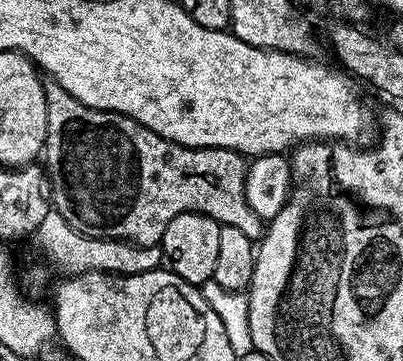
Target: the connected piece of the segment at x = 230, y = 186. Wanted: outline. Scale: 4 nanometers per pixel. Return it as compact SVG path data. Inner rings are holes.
M50 78L44 79L44 92L46 93L48 132L42 159L46 164L48 179L52 182L52 207L58 213L62 213L62 217L66 217L66 222L73 229L78 229L78 233L99 239L121 239L124 243L137 243L140 247L154 247L159 244L161 237L166 233L166 225L170 225L170 221L174 221L174 217L178 217L178 213L202 213L206 217L218 221L221 227L239 229L241 233L246 233L246 237L250 237L254 241L263 236L266 230L265 220L260 219L258 213L254 213L246 201L246 189L244 188L246 159L240 152L221 147L183 147L172 143L166 137L158 137L158 133L146 129L146 125L138 125L138 121L134 121L130 117L82 105L82 101L70 97L70 93L66 93L66 89L62 89L62 85L58 85L58 81Z

